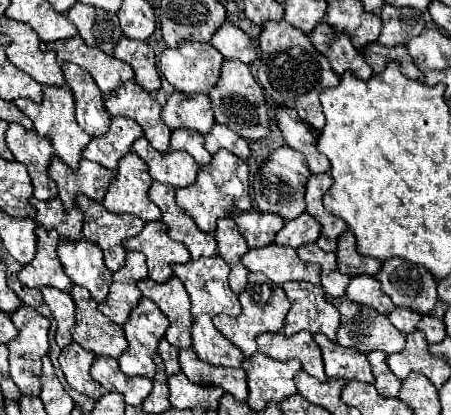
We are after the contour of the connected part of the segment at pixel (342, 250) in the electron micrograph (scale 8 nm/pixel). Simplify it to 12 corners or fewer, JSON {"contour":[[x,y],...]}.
{"contour":[[353,232],[337,242],[337,266],[349,276],[381,270],[381,260],[361,256]]}

